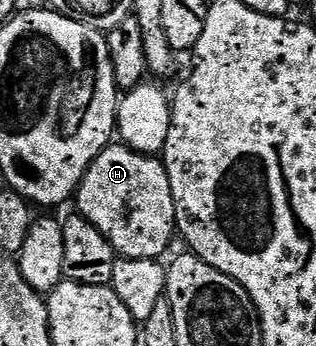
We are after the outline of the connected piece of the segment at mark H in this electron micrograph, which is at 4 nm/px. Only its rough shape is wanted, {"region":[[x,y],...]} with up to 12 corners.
{"region":[[106,147],[76,192],[119,256],[176,238],[161,158]]}

